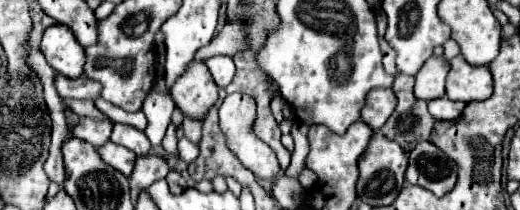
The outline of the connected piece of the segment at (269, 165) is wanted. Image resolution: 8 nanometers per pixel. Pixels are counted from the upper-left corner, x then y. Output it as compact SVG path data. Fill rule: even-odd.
M228 94L219 108L219 125L224 136L226 136L226 144L228 148L234 152L234 156L242 162L244 168L248 168L250 172L254 172L256 178L260 180L272 180L278 176L280 172L280 164L276 160L276 154L270 150L270 146L266 146L262 140L256 138L252 126L256 118L256 103L252 96L248 94Z

